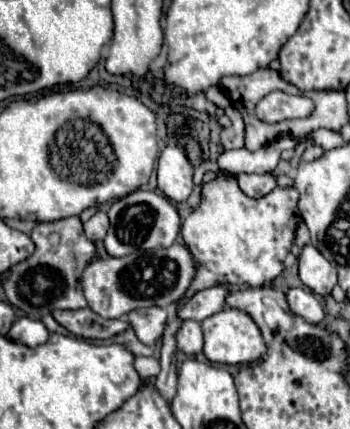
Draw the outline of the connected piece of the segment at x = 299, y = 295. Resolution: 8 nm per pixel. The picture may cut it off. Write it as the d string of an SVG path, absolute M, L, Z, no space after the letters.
M294 287L286 293L286 299L288 299L288 305L290 305L292 313L296 313L296 315L304 317L306 321L312 321L312 323L324 321L324 317L326 317L324 305L312 291Z

